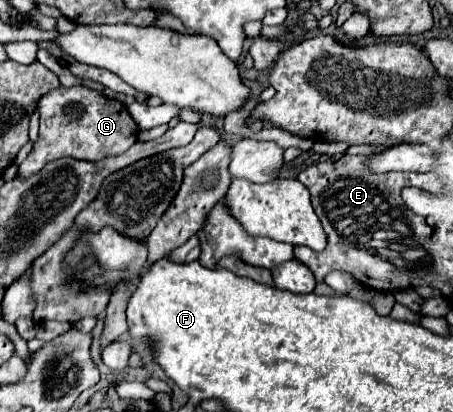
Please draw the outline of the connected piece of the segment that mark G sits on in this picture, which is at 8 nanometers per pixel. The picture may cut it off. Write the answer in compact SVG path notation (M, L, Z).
M57 87L53 93L41 97L37 109L41 115L39 139L33 143L29 157L19 165L21 179L39 173L49 161L61 157L101 161L105 157L125 153L139 135L139 127L123 103L87 87Z

